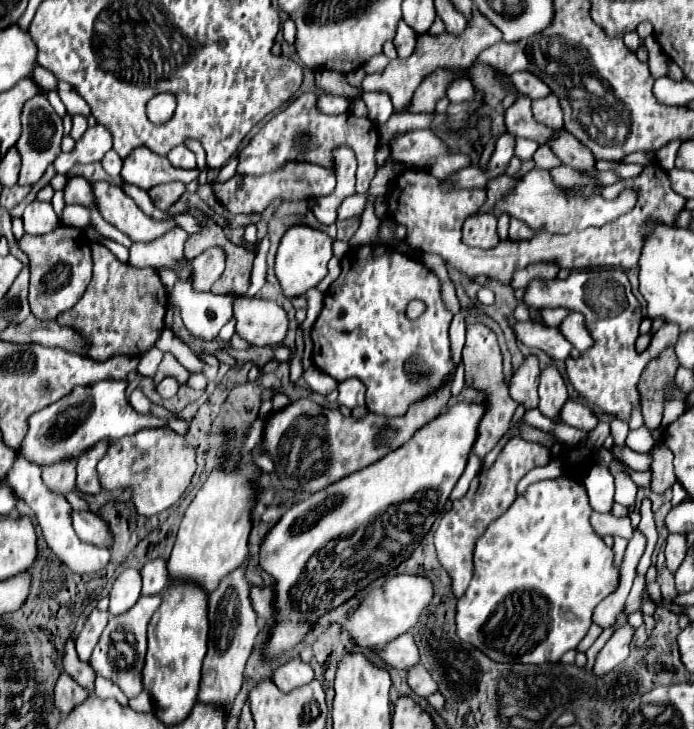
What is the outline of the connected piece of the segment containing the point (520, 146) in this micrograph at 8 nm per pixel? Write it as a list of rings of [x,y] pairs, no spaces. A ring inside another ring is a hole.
[[[521,137],[517,139],[517,145],[515,145],[515,157],[519,157],[521,161],[527,161],[533,157],[533,153],[537,151],[539,145],[535,145],[535,141],[523,141]]]

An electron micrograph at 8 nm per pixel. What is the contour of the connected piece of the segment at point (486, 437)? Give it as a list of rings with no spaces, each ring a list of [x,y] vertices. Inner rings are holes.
[[[475,323],[475,325],[467,327],[467,341],[465,341],[465,347],[463,347],[463,363],[465,363],[465,383],[469,387],[485,393],[487,413],[483,415],[483,421],[479,425],[479,437],[473,445],[473,453],[479,459],[483,459],[499,443],[499,439],[509,431],[509,421],[511,421],[511,417],[517,409],[515,401],[511,401],[507,385],[503,383],[501,351],[499,351],[499,345],[497,345],[497,337],[483,323]]]

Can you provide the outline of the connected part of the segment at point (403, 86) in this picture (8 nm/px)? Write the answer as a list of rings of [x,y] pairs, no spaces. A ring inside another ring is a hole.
[[[473,7],[473,17],[471,17],[471,21],[467,23],[467,27],[465,27],[465,31],[461,35],[453,35],[453,33],[447,33],[447,31],[441,33],[441,35],[431,35],[431,33],[421,35],[417,39],[415,53],[409,59],[399,59],[397,57],[397,59],[389,61],[383,71],[365,75],[363,81],[361,81],[361,89],[363,91],[383,91],[383,93],[389,93],[389,97],[393,101],[393,107],[395,107],[395,113],[403,113],[403,111],[407,111],[407,105],[411,103],[411,97],[413,97],[413,93],[415,93],[423,77],[433,73],[437,67],[453,71],[453,59],[477,57],[481,53],[481,49],[487,49],[487,47],[491,47],[497,41],[501,41],[499,29],[495,29],[495,25],[491,25],[479,13],[479,9]]]

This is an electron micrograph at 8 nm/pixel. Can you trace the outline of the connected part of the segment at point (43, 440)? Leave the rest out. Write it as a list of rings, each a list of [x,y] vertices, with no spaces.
[[[113,379],[73,389],[71,395],[59,399],[55,405],[31,415],[29,433],[19,453],[37,465],[49,465],[51,461],[63,461],[63,457],[79,457],[83,449],[89,449],[101,439],[121,439],[145,427],[167,427],[167,421],[157,415],[139,415],[127,403],[125,389],[127,381]]]

